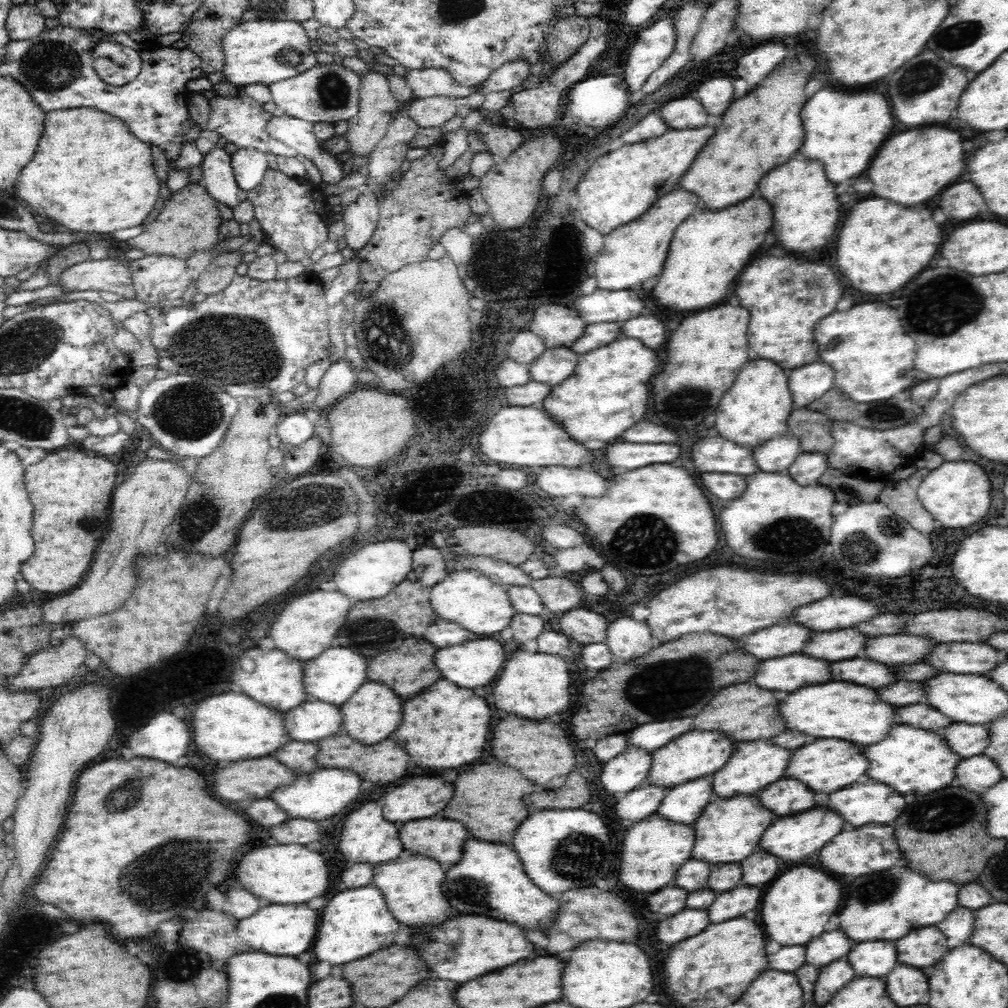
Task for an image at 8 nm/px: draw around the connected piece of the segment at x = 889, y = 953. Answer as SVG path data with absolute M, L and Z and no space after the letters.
M884 940L854 944L846 958L856 977L886 976L898 964L894 942L884 942Z

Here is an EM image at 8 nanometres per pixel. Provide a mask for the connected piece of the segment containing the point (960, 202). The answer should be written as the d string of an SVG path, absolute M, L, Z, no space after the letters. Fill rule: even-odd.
M960 182L950 186L940 196L940 206L948 214L948 218L972 220L982 212L984 198L972 182Z

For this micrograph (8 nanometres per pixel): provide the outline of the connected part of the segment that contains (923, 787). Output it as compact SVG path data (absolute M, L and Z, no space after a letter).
M900 724L892 728L888 738L868 746L864 754L868 754L870 760L870 778L892 786L900 794L914 792L920 796L950 786L950 782L956 778L956 764L962 760L962 755L952 751L946 739L937 731Z

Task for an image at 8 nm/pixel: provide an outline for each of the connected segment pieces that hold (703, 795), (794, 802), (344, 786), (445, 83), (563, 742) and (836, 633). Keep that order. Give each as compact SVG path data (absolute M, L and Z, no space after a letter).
M714 773L669 788L656 813L680 824L691 825L711 801Z
M792 778L778 780L772 786L768 786L760 794L760 800L776 816L788 816L788 814L804 812L804 810L816 806L814 792L808 790L808 786L802 784L800 780L792 780Z
M318 767L304 776L300 776L294 784L278 788L270 798L290 814L290 818L308 818L312 820L324 820L330 818L342 810L346 810L348 806L352 806L362 788L362 779L356 771L340 768L340 767Z
M442 68L410 69L404 78L417 98L447 96L460 100L472 92L477 92L480 88L480 85L462 86L456 83L452 76Z
M520 716L502 718L494 726L490 750L500 762L520 770L528 780L544 786L546 790L562 788L566 784L566 776L574 770L574 764L576 764L576 752L574 752L574 746L570 744L568 732L560 724L548 722L548 720L532 722Z
M854 627L822 631L822 634L814 634L800 653L830 662L853 659L866 650L868 638Z

